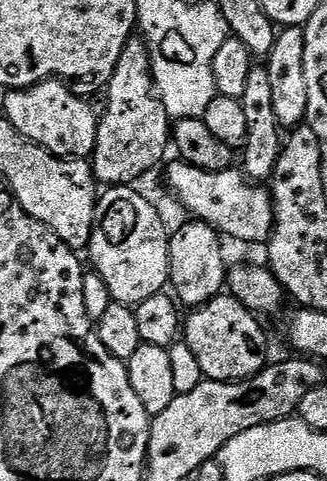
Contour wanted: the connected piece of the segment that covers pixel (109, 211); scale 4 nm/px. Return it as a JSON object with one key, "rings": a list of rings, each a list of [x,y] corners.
{"rings":[[[132,185],[114,186],[98,197],[87,257],[93,261],[92,269],[103,276],[113,301],[135,308],[170,285],[171,234],[168,229],[165,231],[160,212],[139,191],[133,189],[137,188]]]}

